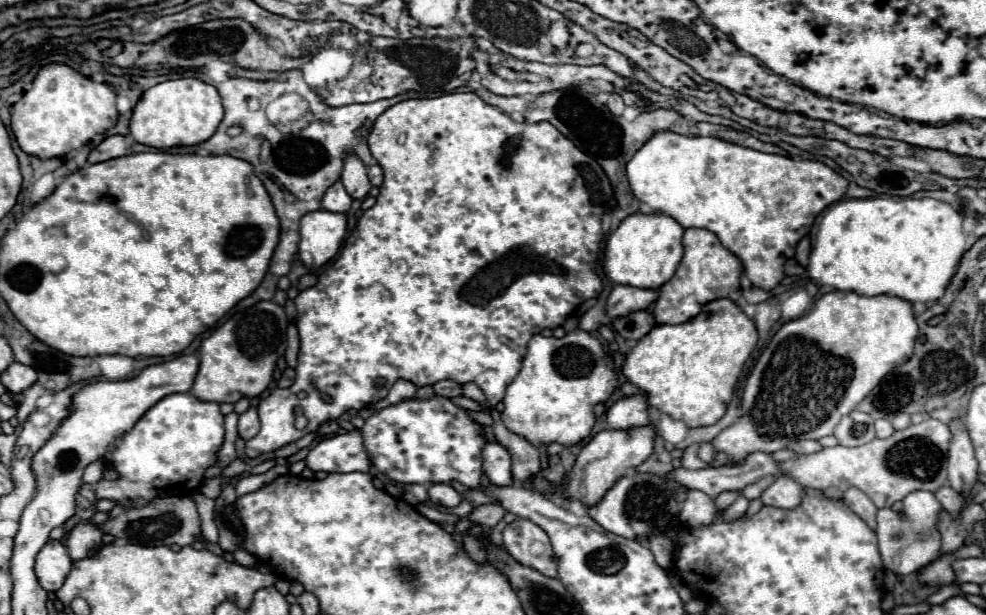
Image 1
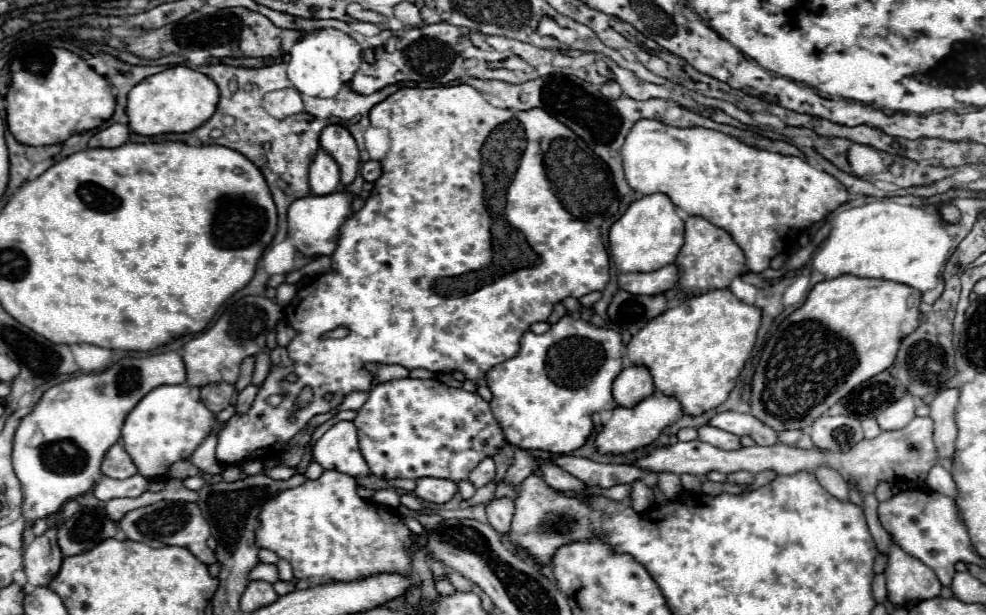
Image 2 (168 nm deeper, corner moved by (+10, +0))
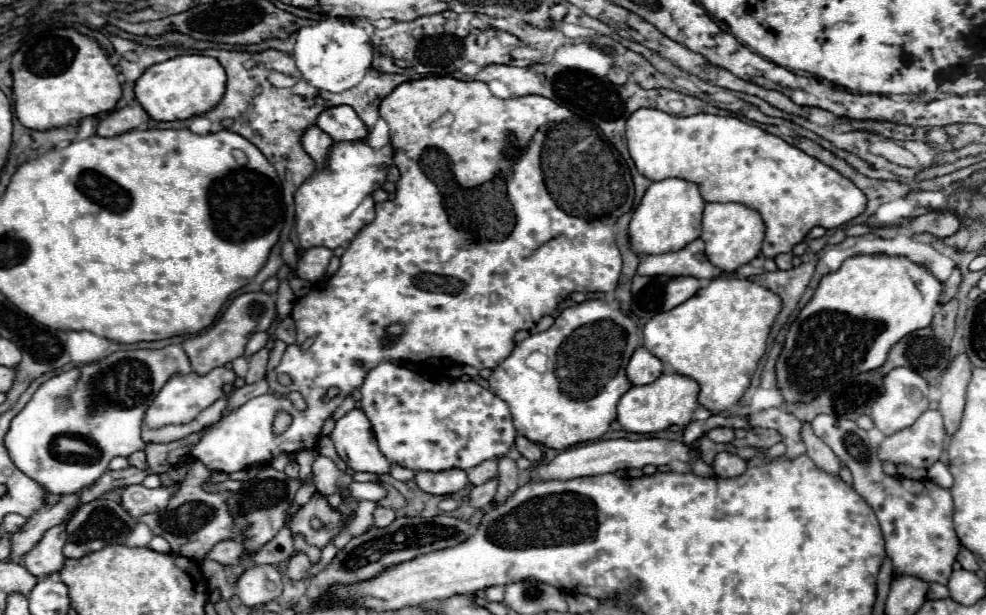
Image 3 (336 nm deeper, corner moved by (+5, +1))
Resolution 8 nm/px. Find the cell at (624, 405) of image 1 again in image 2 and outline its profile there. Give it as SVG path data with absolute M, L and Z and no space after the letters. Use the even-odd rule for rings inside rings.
M627 365L613 381L613 397L619 407L633 407L637 401L655 391L653 377L647 367Z

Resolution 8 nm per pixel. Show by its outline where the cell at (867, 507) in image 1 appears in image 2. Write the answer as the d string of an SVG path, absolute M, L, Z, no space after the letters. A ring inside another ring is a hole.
M819 465L815 469L815 477L817 481L837 499L847 501L849 499L849 483L839 475L839 471L827 467L827 465Z

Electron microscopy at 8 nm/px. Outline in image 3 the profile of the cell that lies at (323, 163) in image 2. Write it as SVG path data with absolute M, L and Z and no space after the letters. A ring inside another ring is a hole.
M312 126L302 134L302 146L308 152L308 156L316 162L318 168L326 168L332 144L334 140L326 132L322 132L318 126Z

